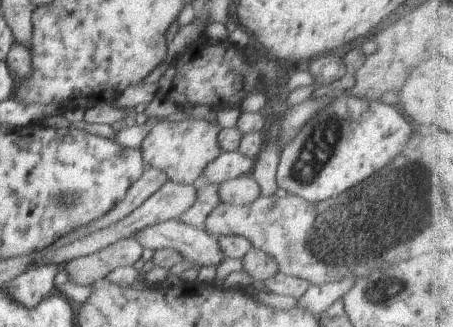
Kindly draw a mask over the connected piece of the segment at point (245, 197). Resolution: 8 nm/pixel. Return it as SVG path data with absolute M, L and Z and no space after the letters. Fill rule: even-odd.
M240 175L238 178L219 183L217 191L222 203L229 205L250 205L261 196L261 190L254 177Z

